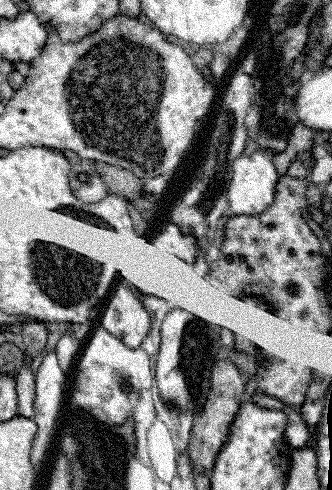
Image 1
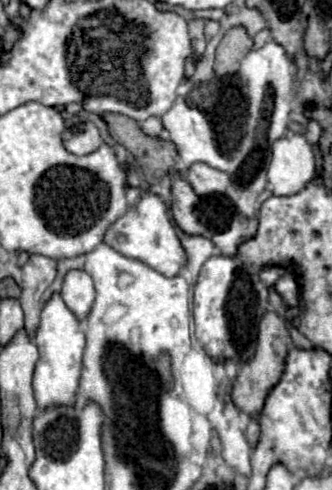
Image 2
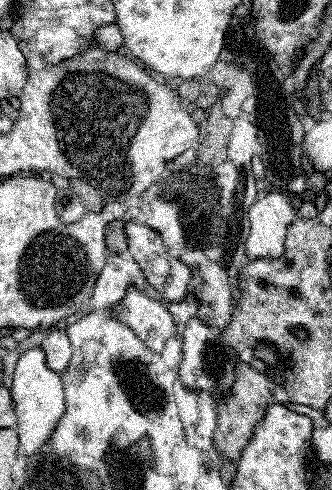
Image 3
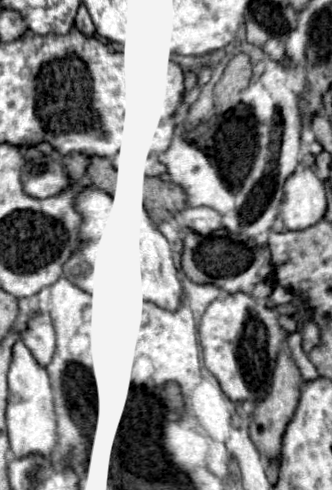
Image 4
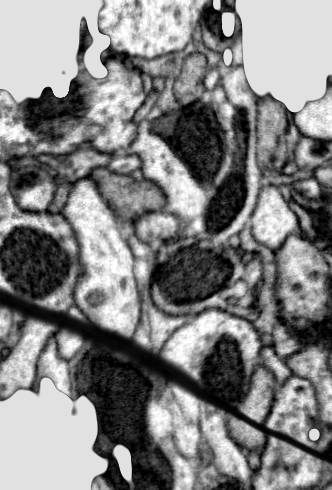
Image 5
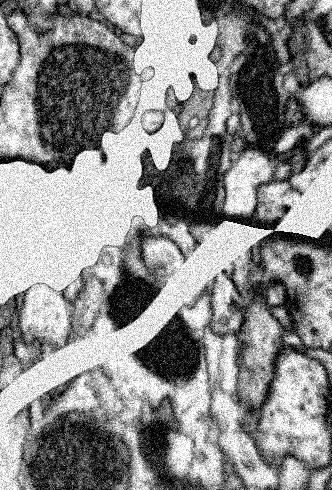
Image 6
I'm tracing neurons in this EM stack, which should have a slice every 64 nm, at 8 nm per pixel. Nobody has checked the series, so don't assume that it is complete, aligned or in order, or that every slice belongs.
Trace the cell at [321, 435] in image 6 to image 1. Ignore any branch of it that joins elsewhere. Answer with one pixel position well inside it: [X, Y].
[247, 478]

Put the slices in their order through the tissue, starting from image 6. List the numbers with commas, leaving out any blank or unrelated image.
6, 3, 1, 2, 4, 5

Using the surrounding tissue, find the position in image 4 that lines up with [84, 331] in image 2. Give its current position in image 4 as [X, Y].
[51, 367]

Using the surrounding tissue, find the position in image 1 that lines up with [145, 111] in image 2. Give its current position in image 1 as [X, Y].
[150, 165]

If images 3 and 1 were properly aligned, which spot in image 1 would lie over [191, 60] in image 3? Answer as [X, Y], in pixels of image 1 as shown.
[206, 23]

